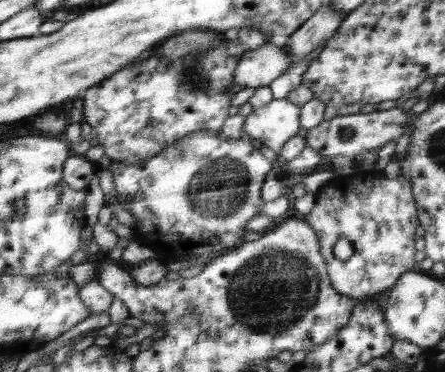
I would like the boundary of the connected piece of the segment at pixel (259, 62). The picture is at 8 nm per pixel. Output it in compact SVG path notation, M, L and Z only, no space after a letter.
M265 43L255 49L246 48L233 71L232 84L244 88L270 85L290 68L290 55L286 48Z

